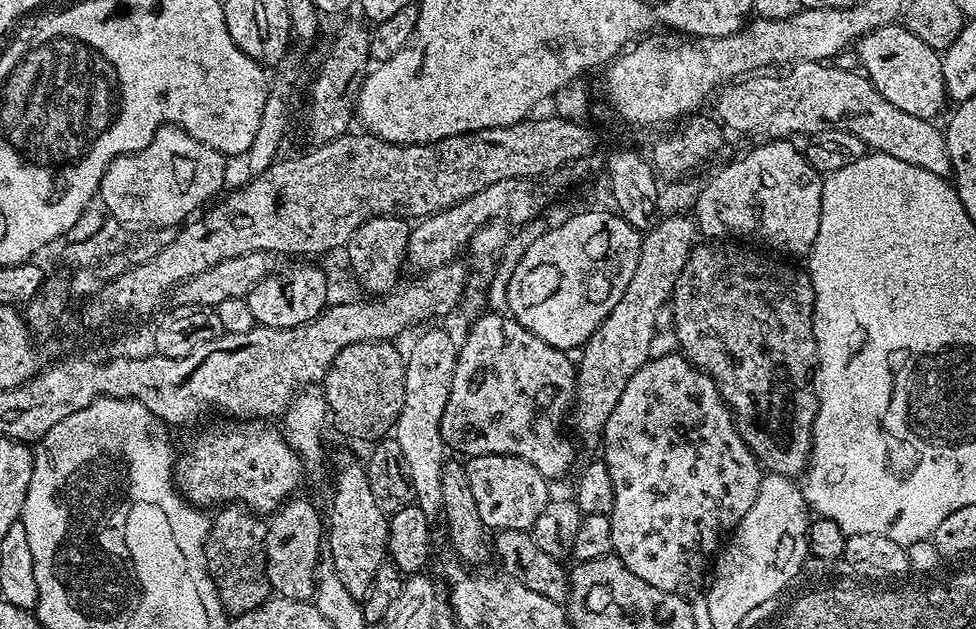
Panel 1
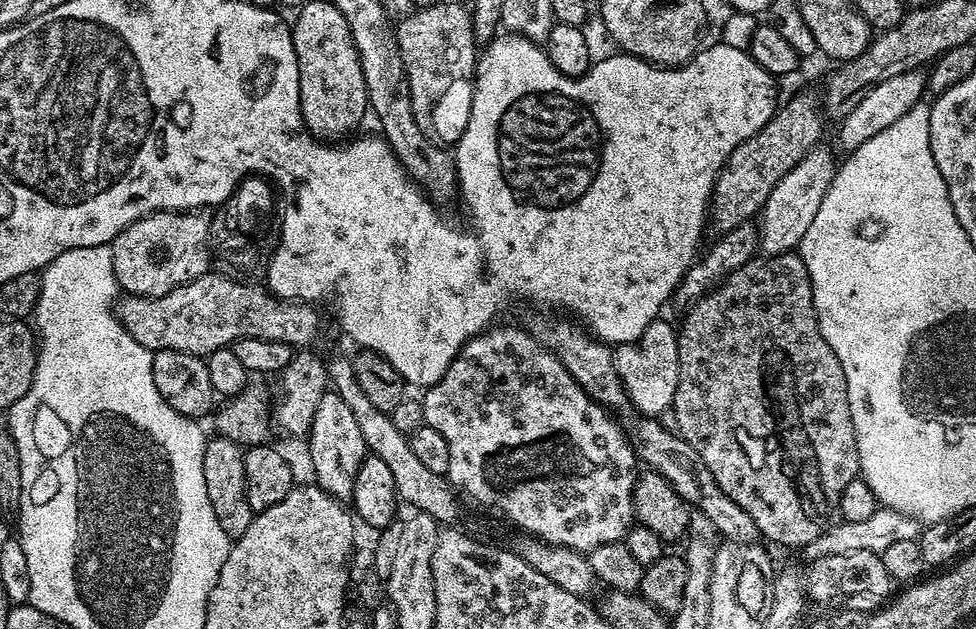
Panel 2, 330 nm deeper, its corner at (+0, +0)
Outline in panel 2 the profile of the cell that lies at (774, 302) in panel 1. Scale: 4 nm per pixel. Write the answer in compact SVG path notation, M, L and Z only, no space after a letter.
M795 251L776 255L764 254L759 258L746 261L740 269L725 277L717 288L700 297L683 313L684 329L681 327L678 332L678 390L674 394L670 412L671 415L676 415L675 431L686 442L690 442L694 450L698 450L702 462L706 462L706 470L714 474L714 482L718 482L726 498L738 502L738 506L742 506L742 510L746 510L746 514L754 518L757 533L776 544L789 544L790 547L799 549L822 535L833 523L840 507L842 490L846 490L846 485L860 476L856 427L850 414L846 374L842 370L842 362L838 362L838 354L830 350L830 342L822 338L822 330L818 326L812 283L804 259Z

